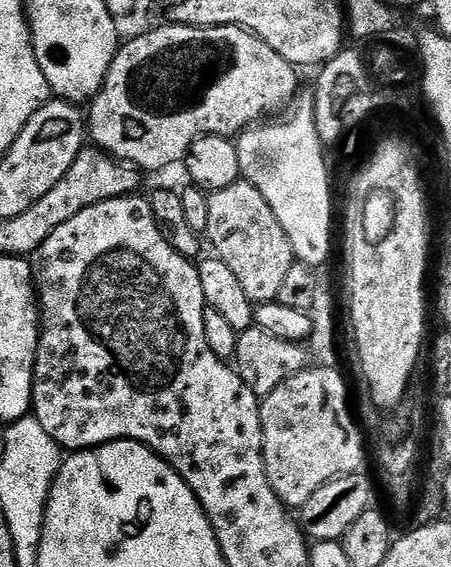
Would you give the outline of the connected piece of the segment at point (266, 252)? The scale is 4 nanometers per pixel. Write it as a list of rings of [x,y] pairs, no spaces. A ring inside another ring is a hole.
[[[246,181],[210,192],[207,200],[209,225],[205,239],[211,242],[215,250],[212,252],[218,259],[225,261],[229,269],[233,269],[237,281],[241,281],[252,303],[276,302],[281,293],[281,284],[297,260],[293,245],[289,245],[289,237],[285,237],[285,229],[281,229],[281,221],[277,221],[273,209],[269,209],[269,201],[265,201],[258,189]]]

